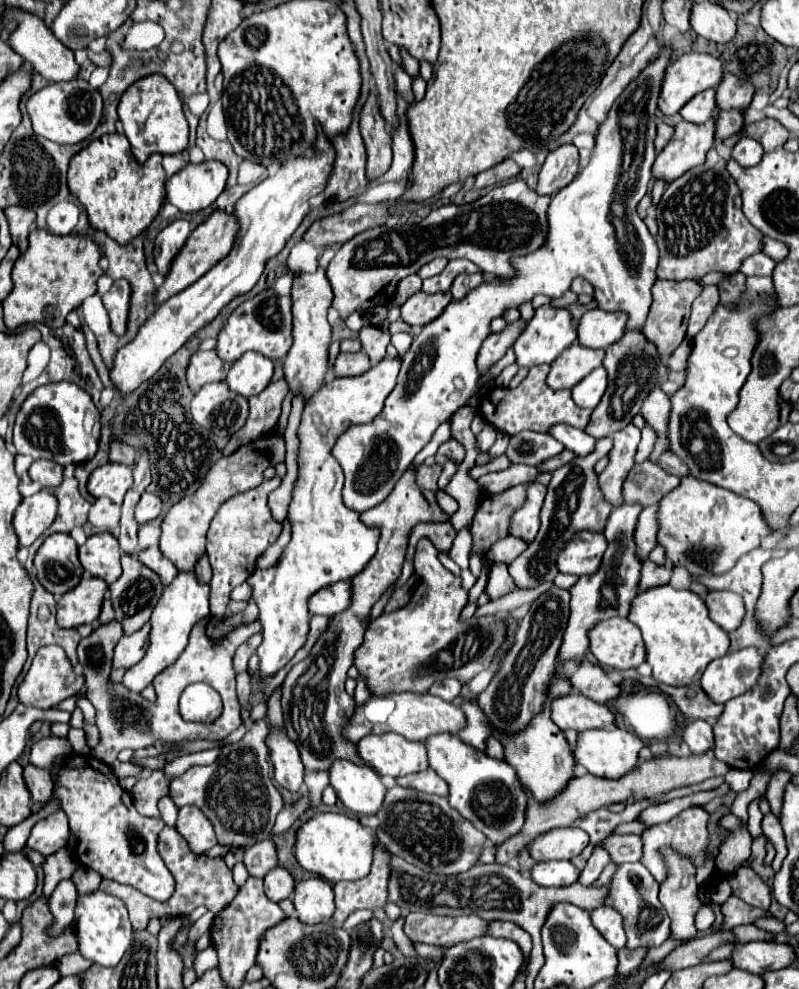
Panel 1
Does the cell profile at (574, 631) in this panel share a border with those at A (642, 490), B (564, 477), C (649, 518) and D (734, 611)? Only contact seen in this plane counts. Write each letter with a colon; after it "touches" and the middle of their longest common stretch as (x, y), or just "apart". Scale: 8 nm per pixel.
A: touches (633, 502)
B: touches (607, 519)
C: touches (634, 538)
D: apart

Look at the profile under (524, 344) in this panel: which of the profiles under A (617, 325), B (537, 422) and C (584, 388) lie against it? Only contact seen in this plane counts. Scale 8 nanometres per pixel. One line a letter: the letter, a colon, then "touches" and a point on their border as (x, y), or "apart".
A: touches (576, 331)
B: touches (539, 365)
C: apart

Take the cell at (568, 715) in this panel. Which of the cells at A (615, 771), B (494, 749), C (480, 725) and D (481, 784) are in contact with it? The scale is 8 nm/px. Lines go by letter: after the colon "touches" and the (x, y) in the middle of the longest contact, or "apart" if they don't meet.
A: touches (596, 728)
B: apart
C: apart
D: apart

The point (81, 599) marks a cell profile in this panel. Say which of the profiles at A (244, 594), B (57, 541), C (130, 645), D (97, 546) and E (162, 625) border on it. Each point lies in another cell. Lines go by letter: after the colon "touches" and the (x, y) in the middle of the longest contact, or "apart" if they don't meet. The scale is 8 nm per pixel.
A: apart
B: touches (75, 585)
C: apart
D: touches (97, 577)
E: apart

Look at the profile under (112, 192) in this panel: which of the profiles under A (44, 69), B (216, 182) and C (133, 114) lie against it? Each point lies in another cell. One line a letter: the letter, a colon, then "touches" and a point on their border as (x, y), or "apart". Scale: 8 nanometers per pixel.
A: apart
B: touches (164, 188)
C: touches (132, 152)

